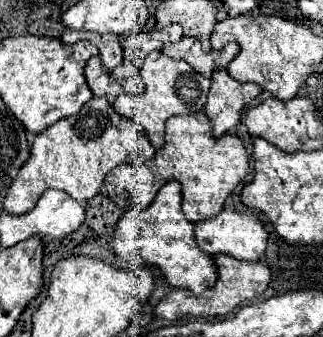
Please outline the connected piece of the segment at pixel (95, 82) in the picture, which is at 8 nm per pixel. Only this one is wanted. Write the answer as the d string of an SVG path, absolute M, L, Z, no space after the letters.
M99 55L97 57L91 57L87 61L87 67L85 67L85 79L87 79L87 85L91 87L93 95L109 95L109 91L113 89L115 85L115 79L111 77L111 73L103 71L103 65L101 65L101 59Z

